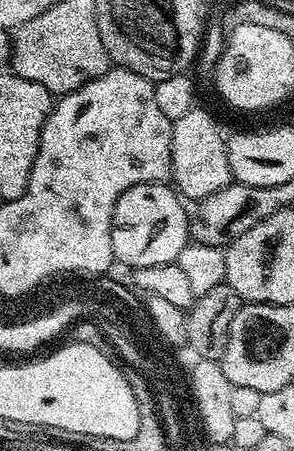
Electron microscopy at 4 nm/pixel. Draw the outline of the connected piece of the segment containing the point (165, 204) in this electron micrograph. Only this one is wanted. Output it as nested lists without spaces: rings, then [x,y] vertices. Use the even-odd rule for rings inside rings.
[[[170,183],[138,184],[121,198],[117,198],[117,206],[113,206],[113,218],[111,219],[111,231],[109,239],[113,242],[113,254],[116,261],[124,264],[127,270],[134,270],[141,266],[161,266],[162,264],[174,264],[179,259],[181,250],[189,242],[189,212],[183,209],[184,201],[178,191]]]

